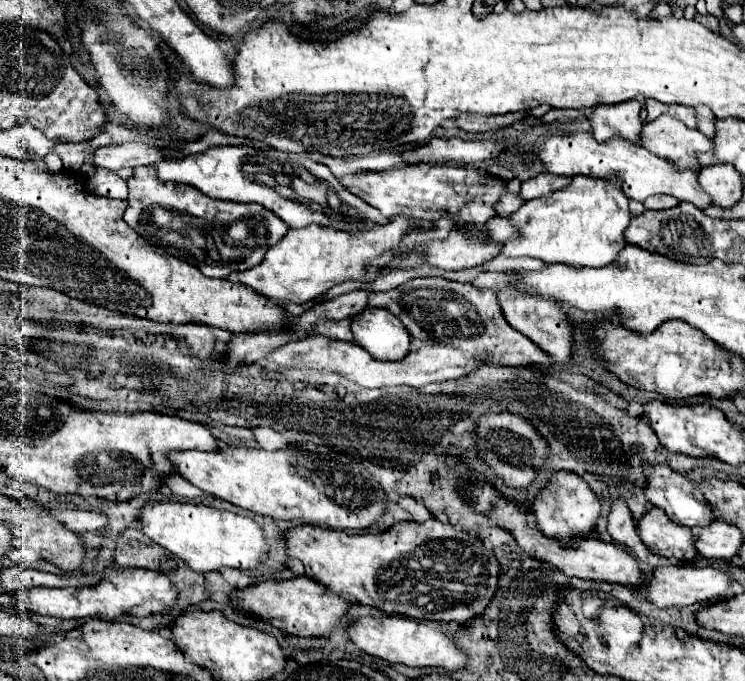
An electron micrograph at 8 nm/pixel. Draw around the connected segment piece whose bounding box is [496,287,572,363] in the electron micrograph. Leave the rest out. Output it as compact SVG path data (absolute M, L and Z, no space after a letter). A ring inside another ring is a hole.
M510 287L498 289L496 297L500 301L500 307L504 309L504 317L508 317L508 325L512 325L516 331L524 333L542 351L546 351L554 361L564 363L570 359L570 353L572 353L570 323L568 323L564 311L554 301L548 301L542 297L528 297L526 293L516 293Z

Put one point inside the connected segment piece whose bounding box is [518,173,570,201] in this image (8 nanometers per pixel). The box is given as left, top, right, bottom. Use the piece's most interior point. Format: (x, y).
(540, 186)

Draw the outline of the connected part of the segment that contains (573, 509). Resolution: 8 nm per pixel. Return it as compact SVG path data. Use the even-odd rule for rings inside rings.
M558 471L556 477L552 477L548 485L534 497L532 513L536 517L536 527L546 537L556 537L566 543L570 539L584 537L594 529L594 523L600 515L600 503L582 477L570 471Z

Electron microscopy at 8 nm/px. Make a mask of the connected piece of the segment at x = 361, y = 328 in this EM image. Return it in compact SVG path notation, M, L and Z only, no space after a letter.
M368 307L350 321L354 341L376 359L398 361L408 355L410 335L388 309Z

